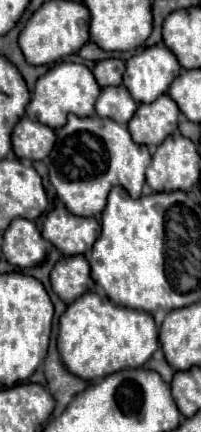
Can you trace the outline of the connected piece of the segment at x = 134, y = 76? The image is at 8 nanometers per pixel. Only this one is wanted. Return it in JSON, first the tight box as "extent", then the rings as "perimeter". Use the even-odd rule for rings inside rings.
{"extent":[122,44,180,104],"perimeter":[[[158,44],[126,62],[122,84],[138,104],[144,104],[154,102],[160,94],[166,94],[178,74],[180,64],[176,62],[176,56],[164,44]]]}

